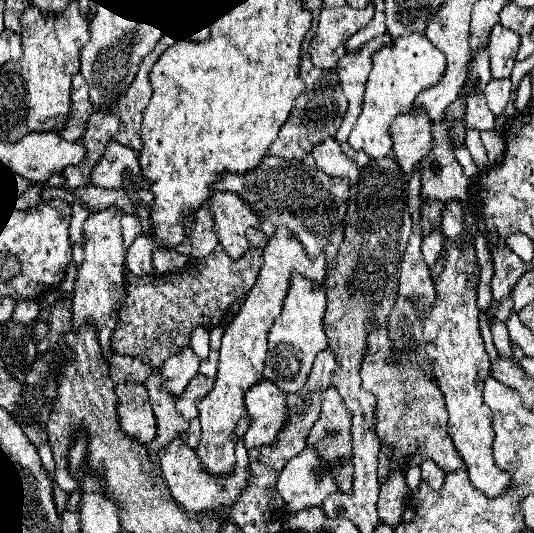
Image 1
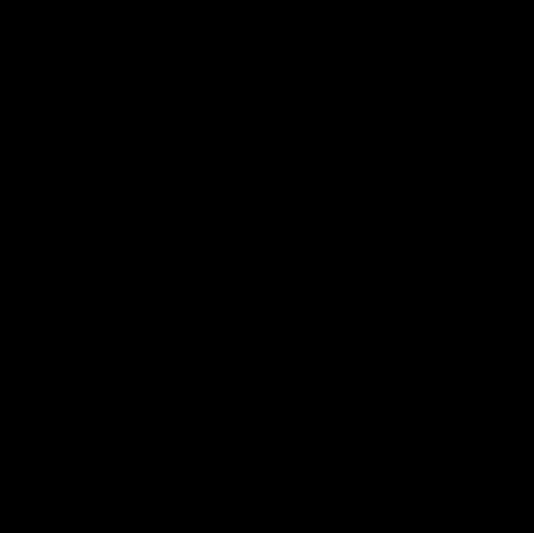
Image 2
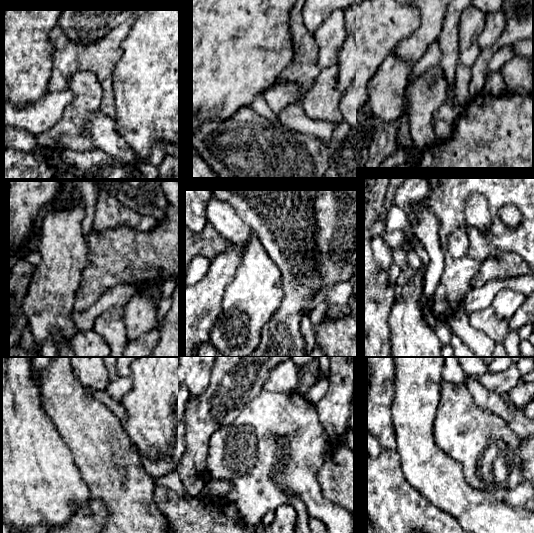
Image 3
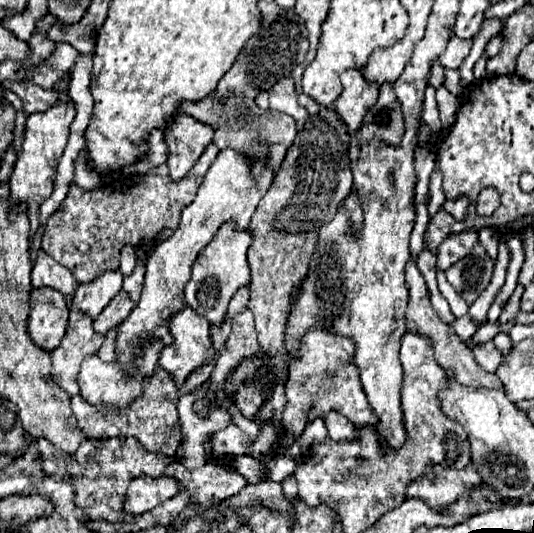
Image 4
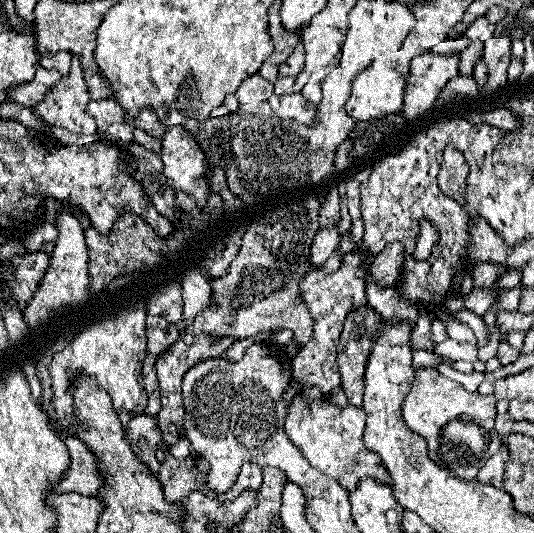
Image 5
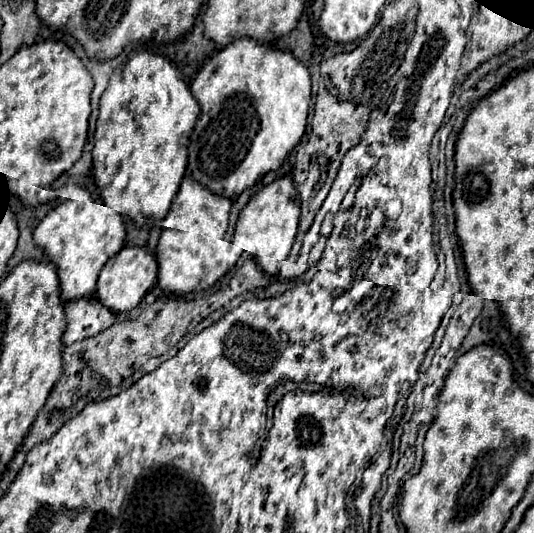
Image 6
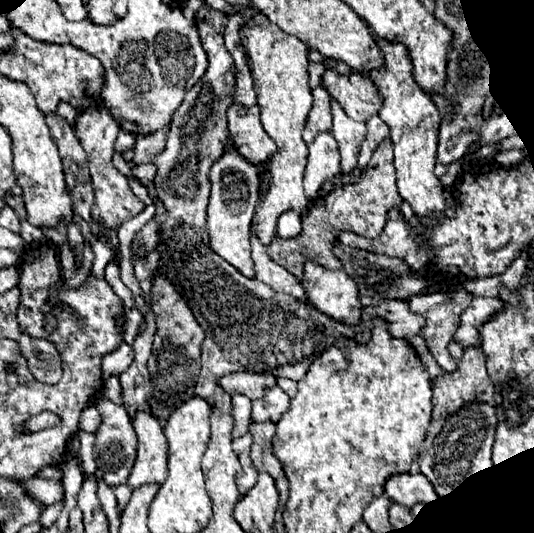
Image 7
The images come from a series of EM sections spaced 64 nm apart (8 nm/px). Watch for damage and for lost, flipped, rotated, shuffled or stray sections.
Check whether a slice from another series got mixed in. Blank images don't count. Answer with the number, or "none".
6

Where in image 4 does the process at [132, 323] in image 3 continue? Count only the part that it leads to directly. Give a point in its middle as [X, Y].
[89, 300]

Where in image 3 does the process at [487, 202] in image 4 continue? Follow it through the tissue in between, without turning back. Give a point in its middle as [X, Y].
[510, 215]

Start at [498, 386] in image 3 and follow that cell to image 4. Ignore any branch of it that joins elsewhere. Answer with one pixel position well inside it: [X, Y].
[488, 331]

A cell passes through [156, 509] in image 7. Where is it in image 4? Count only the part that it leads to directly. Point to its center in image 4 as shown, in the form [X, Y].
[357, 25]

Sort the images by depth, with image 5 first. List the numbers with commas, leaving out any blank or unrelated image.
5, 7, 3, 1, 4

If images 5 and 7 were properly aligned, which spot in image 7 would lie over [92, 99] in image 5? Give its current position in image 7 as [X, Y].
[413, 335]

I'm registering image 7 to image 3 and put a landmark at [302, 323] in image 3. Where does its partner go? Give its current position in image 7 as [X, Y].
[172, 207]

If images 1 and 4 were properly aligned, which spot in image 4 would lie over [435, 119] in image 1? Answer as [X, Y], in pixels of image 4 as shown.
[391, 69]

